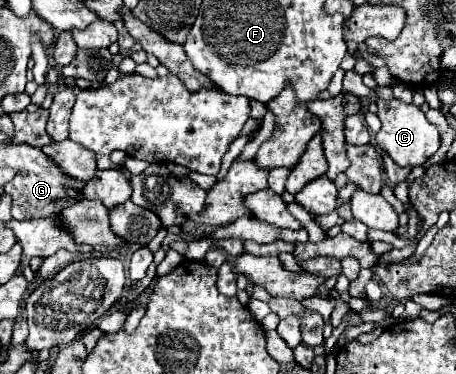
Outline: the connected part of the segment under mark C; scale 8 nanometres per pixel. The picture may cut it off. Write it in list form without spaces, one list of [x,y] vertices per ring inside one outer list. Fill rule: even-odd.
[[[399,99],[393,101],[377,101],[379,103],[379,119],[381,129],[375,135],[375,145],[381,147],[397,165],[417,167],[423,165],[437,149],[439,149],[439,131],[425,119],[425,113],[413,103],[403,103]]]

